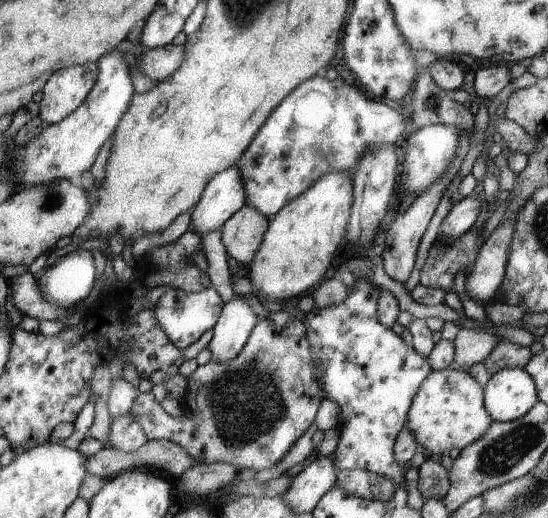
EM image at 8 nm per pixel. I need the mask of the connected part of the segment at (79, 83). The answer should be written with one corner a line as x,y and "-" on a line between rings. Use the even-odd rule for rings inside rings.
96,61
67,67
51,75
38,104
38,116
44,126
57,124
73,111
77,111
97,86
97,80

